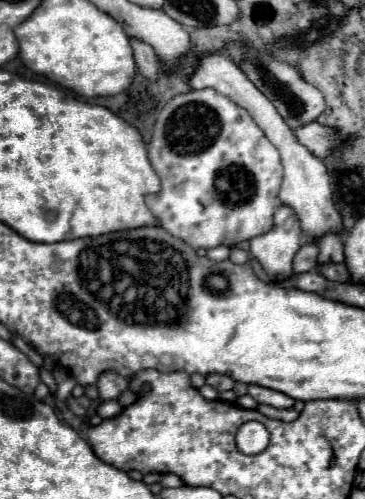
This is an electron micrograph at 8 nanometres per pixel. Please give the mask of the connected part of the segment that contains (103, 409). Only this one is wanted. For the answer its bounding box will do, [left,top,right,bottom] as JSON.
[98,400,122,418]

